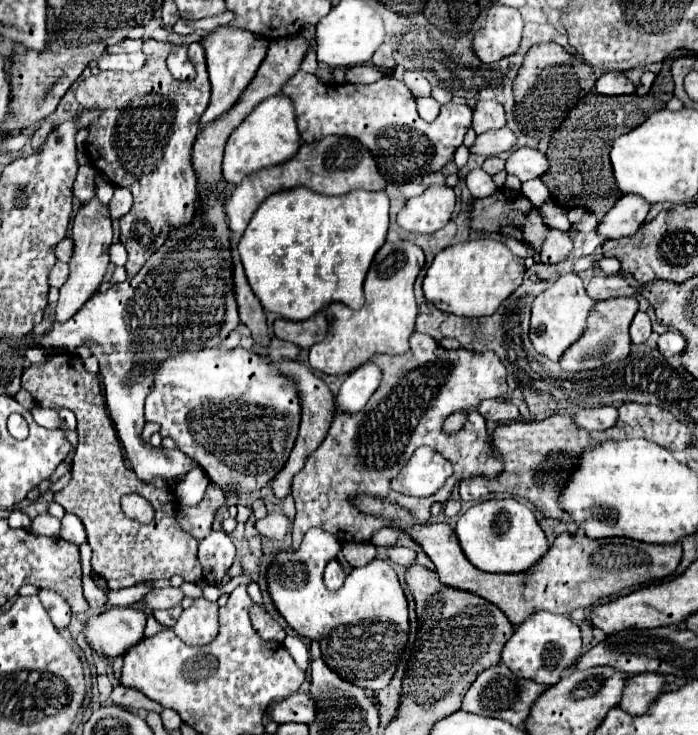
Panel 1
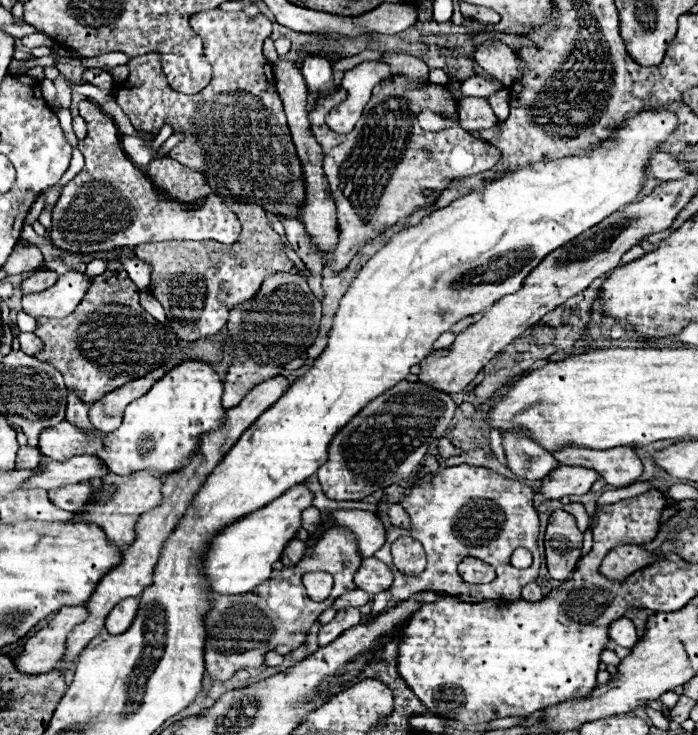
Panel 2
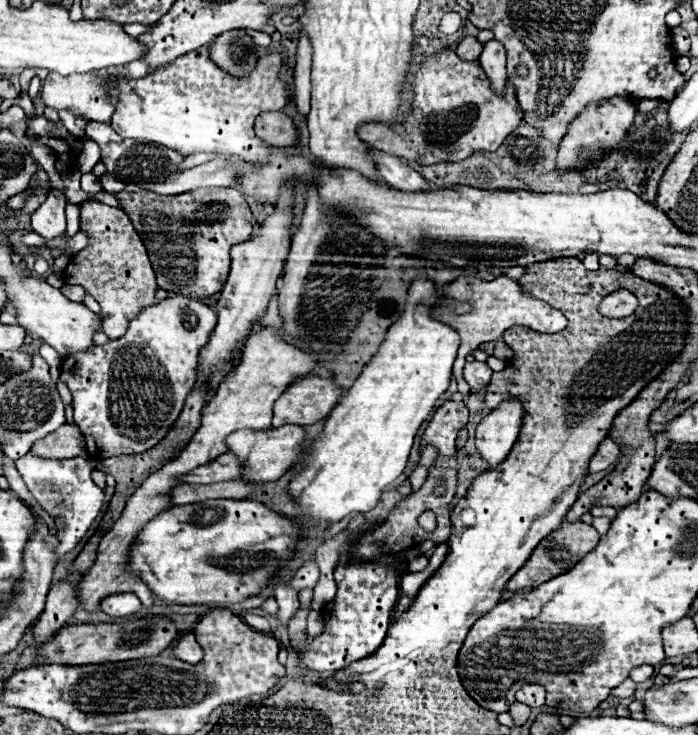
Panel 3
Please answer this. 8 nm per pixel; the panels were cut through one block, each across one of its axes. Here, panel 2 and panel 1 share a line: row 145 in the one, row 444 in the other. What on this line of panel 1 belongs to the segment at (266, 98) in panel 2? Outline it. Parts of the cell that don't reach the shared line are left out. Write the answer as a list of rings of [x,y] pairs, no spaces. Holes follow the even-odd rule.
[[[206,348],[168,356],[154,368],[154,386],[146,402],[146,422],[160,424],[160,436],[172,438],[178,448],[206,470],[210,482],[234,494],[264,488],[284,468],[296,442],[300,424],[300,400],[294,384],[278,374],[264,356],[244,348]]]

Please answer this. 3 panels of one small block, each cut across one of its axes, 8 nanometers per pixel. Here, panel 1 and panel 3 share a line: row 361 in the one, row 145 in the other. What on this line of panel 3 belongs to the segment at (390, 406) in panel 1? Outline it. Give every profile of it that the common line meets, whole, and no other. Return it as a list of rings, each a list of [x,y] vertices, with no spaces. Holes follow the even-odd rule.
[[[454,50],[440,52],[436,58],[422,62],[420,70],[416,72],[414,92],[416,98],[412,110],[406,118],[402,118],[406,138],[394,134],[382,124],[362,126],[358,136],[382,152],[404,156],[422,166],[428,166],[436,162],[464,160],[476,150],[494,152],[522,122],[522,108],[516,100],[514,84],[508,80],[504,94],[496,94],[480,62],[464,62]]]

